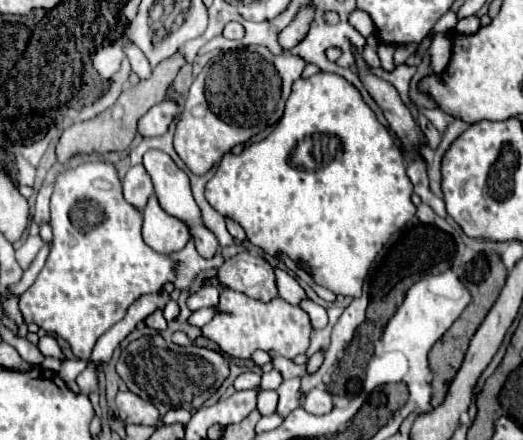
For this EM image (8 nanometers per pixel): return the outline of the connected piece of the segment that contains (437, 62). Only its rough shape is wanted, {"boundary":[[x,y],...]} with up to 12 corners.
{"boundary":[[436,34],[430,48],[430,68],[442,72],[450,48],[446,34]]}

